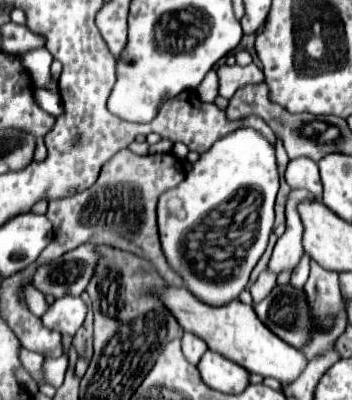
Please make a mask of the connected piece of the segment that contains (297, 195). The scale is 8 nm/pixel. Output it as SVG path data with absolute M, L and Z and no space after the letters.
M292 191L286 203L286 231L284 235L276 241L274 245L274 253L270 257L268 263L268 271L274 275L280 275L282 271L294 271L294 267L298 265L298 259L302 259L304 251L302 251L302 223L296 211L296 205L302 199L314 199L308 191Z

